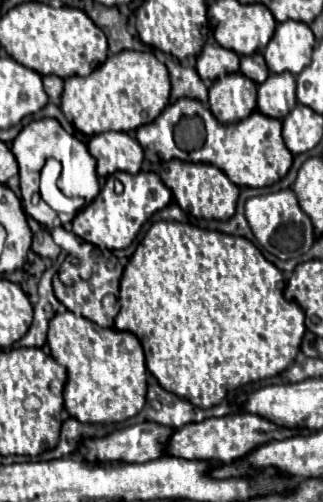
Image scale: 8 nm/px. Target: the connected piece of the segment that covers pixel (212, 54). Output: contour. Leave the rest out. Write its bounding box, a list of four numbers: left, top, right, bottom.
[196,44,240,82]

